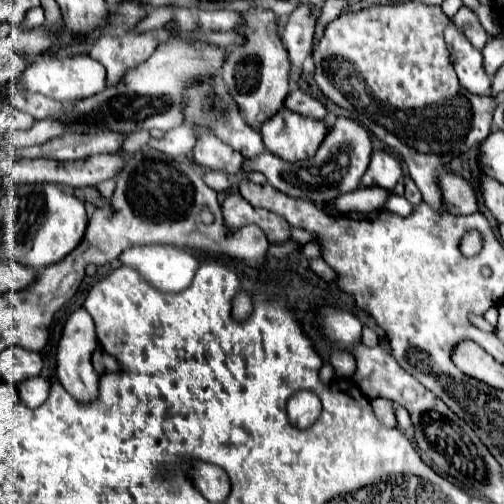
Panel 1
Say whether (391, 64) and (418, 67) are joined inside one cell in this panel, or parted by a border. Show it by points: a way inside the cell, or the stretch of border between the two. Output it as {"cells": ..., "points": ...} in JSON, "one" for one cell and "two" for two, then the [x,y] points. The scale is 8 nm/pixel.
{"cells":"one","points":[[409,57]]}

